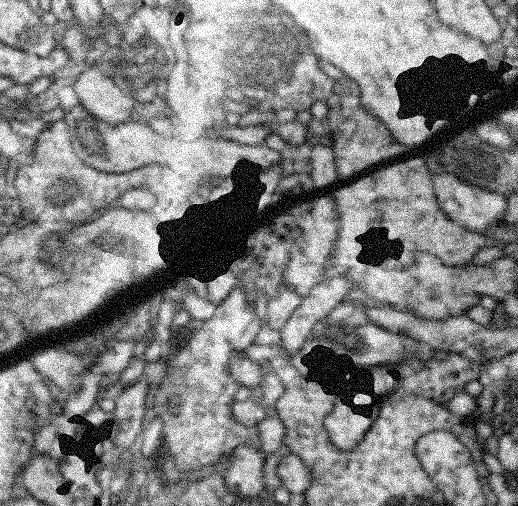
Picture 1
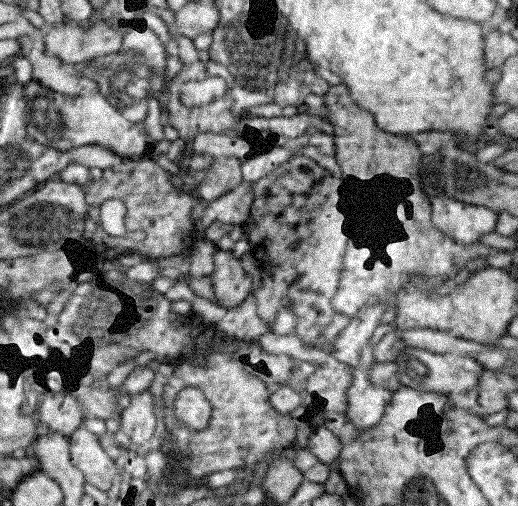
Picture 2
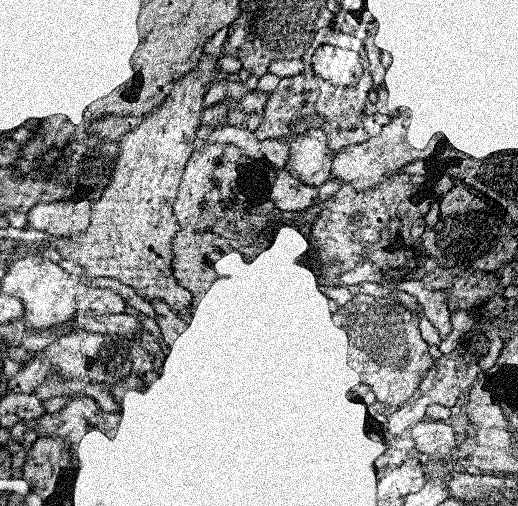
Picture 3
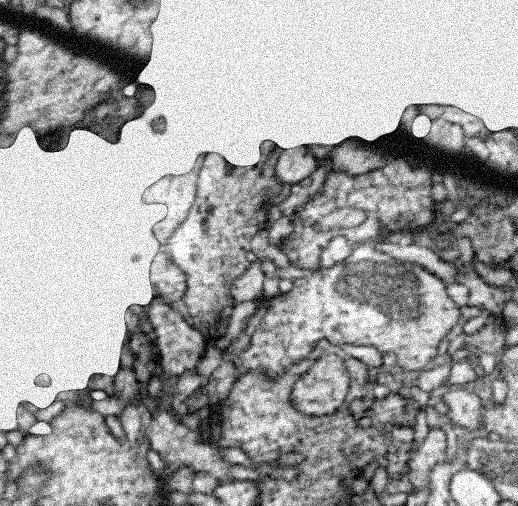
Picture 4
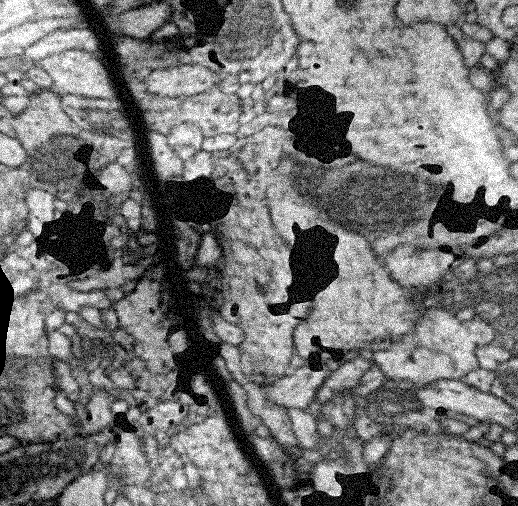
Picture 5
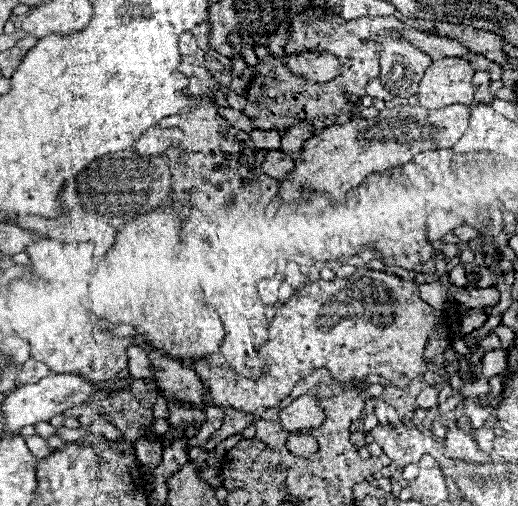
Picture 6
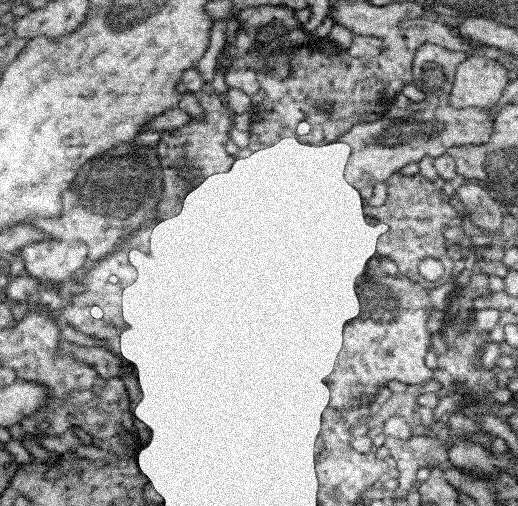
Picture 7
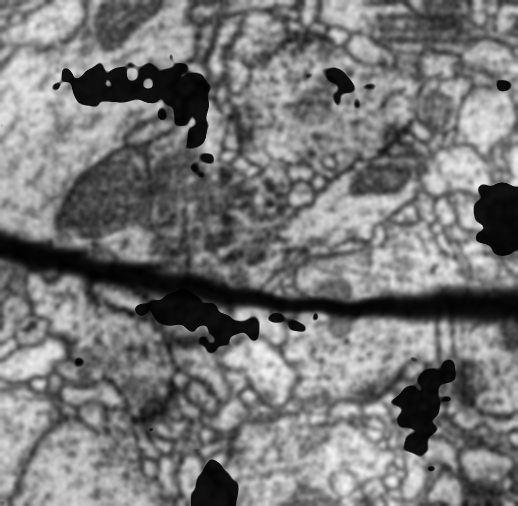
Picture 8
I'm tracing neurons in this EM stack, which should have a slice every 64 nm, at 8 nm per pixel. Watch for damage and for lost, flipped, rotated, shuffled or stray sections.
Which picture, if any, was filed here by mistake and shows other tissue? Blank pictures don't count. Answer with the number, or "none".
none

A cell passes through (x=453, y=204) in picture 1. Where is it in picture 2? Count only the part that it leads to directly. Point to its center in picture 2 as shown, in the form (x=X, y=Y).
(x=462, y=224)

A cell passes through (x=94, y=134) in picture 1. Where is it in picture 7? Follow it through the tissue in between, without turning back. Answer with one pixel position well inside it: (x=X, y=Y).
(x=370, y=154)

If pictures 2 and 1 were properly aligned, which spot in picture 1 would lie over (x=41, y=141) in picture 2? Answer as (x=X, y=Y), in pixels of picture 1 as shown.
(x=93, y=170)

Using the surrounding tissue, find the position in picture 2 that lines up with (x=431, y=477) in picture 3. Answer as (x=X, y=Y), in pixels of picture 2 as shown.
(x=61, y=458)

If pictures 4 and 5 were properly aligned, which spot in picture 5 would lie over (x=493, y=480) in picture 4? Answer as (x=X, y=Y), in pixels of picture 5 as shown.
(x=68, y=477)

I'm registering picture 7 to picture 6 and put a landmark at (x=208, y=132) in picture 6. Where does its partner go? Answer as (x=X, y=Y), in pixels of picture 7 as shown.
(x=212, y=169)

